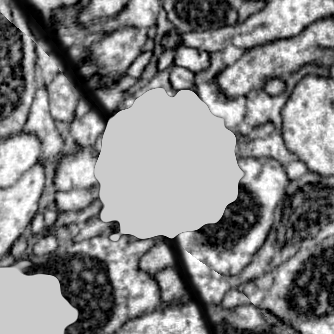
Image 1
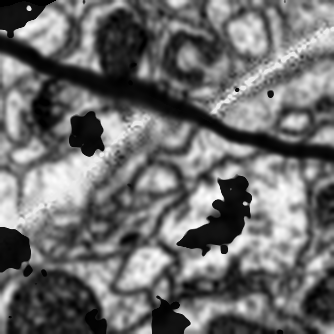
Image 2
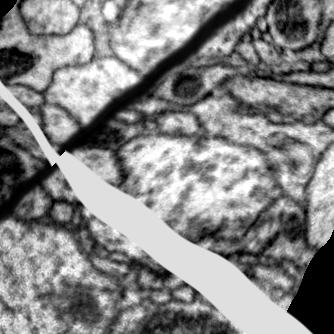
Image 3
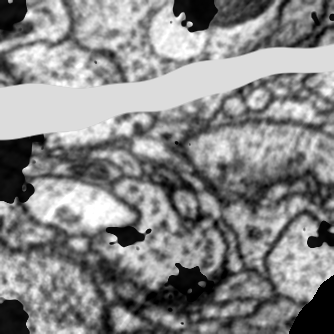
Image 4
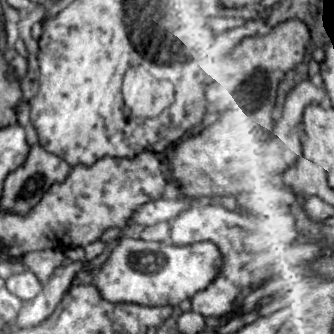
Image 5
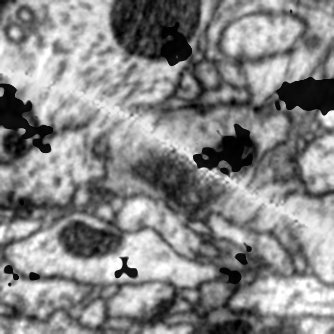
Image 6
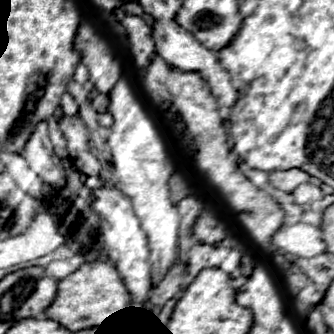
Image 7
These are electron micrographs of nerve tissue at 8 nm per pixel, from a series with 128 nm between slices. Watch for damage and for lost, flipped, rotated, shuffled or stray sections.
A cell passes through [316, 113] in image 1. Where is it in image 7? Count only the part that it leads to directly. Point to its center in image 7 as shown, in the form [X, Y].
[204, 324]

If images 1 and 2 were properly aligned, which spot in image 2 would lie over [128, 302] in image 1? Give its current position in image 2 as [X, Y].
[117, 316]

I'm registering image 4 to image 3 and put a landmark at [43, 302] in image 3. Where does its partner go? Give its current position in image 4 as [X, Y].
[54, 326]

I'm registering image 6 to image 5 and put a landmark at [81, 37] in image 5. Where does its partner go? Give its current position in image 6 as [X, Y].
[61, 8]

